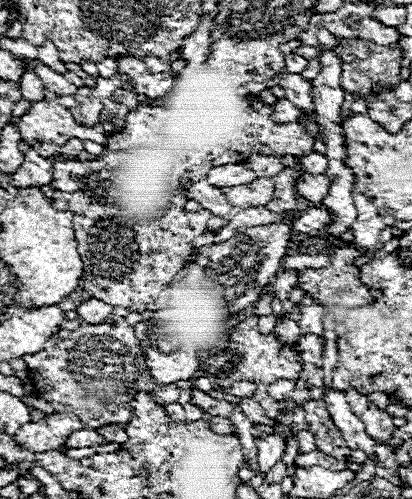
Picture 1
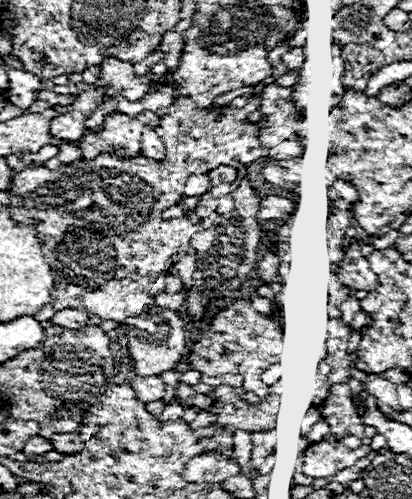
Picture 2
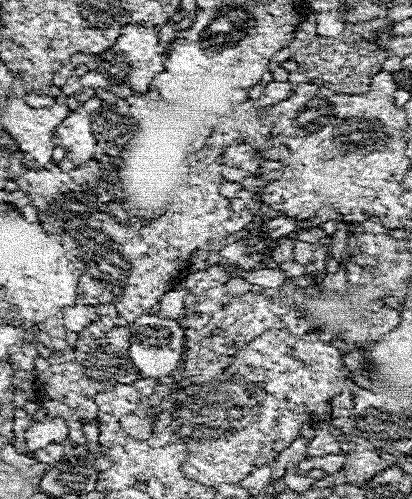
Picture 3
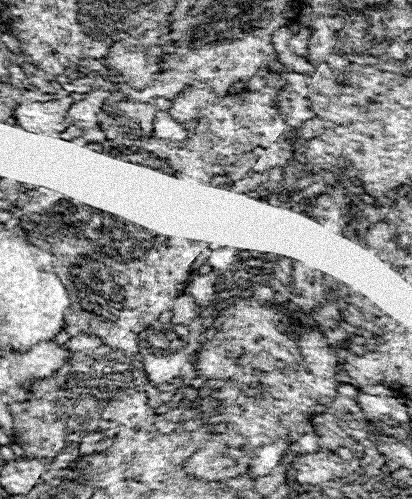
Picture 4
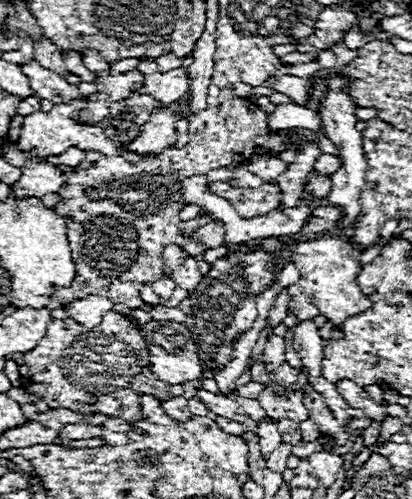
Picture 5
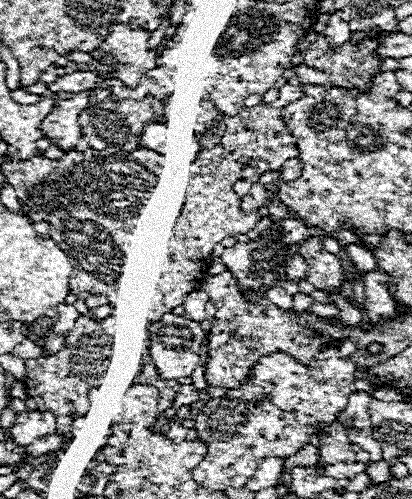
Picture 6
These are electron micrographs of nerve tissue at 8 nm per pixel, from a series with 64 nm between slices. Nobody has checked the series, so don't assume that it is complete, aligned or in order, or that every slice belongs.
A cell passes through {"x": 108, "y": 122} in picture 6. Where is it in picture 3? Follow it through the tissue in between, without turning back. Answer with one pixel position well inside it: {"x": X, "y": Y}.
{"x": 127, "y": 129}

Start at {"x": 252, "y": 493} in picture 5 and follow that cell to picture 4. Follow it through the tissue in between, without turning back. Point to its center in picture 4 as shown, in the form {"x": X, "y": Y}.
{"x": 244, "y": 486}

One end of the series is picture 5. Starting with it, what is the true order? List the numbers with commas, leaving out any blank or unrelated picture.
5, 1, 2, 4, 6, 3

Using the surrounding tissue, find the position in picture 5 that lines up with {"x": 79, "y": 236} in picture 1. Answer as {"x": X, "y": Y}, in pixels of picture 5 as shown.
{"x": 72, "y": 240}

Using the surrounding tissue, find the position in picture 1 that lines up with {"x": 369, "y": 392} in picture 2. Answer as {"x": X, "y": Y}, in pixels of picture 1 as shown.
{"x": 349, "y": 414}

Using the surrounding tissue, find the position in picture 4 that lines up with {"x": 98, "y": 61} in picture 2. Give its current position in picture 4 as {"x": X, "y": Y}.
{"x": 107, "y": 54}

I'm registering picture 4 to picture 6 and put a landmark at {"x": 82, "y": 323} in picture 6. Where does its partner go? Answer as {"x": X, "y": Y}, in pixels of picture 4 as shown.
{"x": 72, "y": 363}

